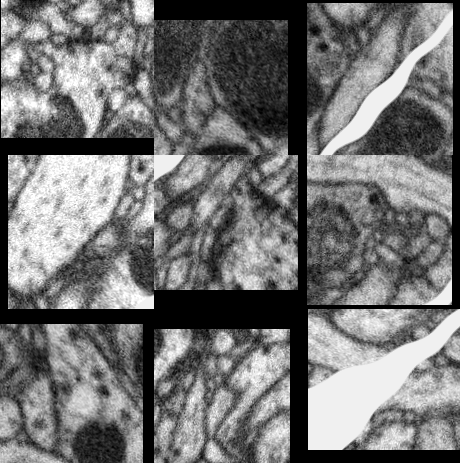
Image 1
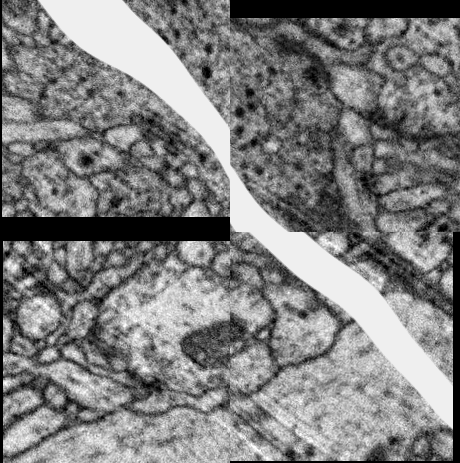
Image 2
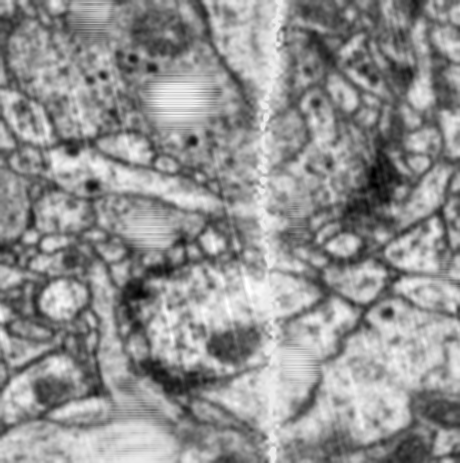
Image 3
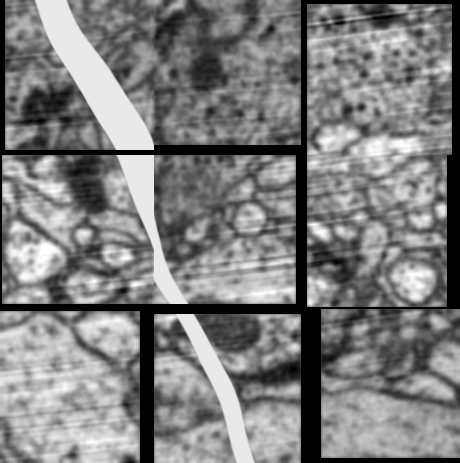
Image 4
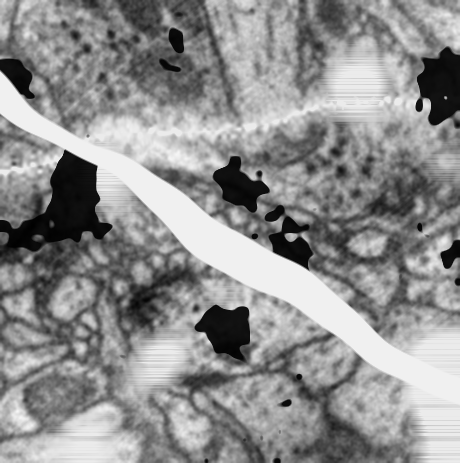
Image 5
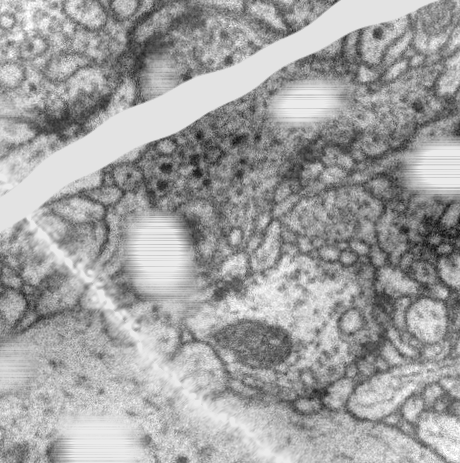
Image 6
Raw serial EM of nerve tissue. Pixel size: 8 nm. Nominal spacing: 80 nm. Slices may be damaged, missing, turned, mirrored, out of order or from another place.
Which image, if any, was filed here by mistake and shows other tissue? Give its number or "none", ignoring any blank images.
1

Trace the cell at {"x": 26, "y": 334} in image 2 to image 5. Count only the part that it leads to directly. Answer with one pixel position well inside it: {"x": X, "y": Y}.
{"x": 71, "y": 296}

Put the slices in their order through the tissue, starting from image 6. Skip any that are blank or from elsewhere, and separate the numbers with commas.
6, 2, 4, 3, 5

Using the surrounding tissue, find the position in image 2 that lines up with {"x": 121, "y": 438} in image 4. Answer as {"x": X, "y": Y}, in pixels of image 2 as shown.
{"x": 288, "y": 443}

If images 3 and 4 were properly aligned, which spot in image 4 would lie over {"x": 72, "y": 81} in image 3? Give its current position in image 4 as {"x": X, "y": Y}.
{"x": 399, "y": 64}

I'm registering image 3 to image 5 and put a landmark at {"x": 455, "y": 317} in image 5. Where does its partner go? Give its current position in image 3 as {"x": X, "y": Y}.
{"x": 441, "y": 316}

